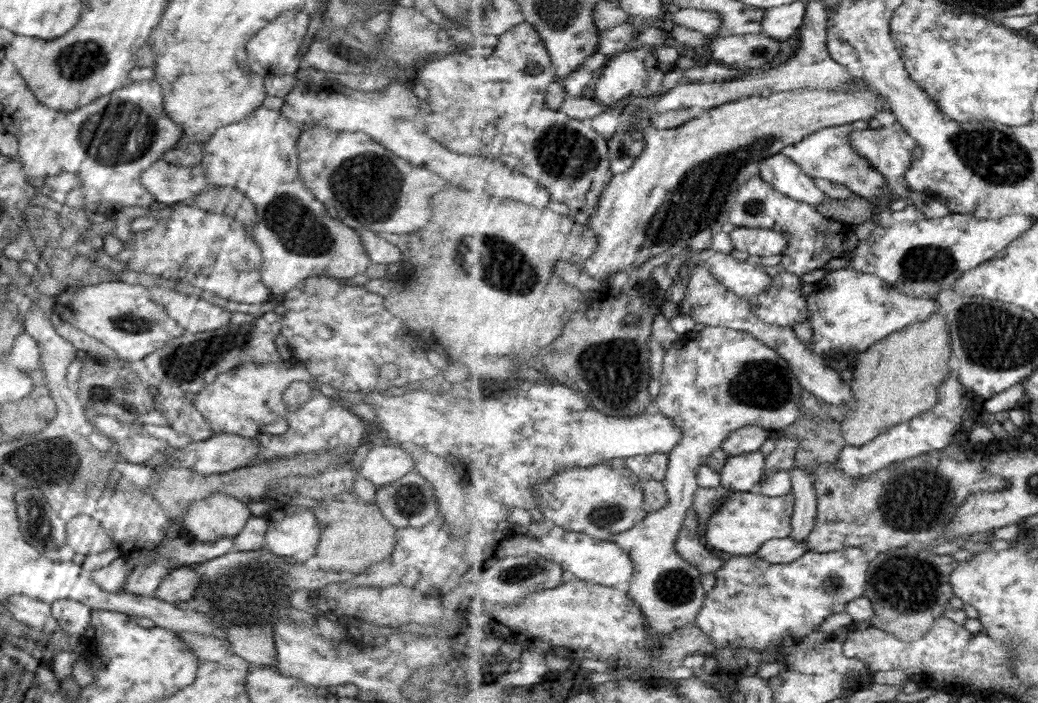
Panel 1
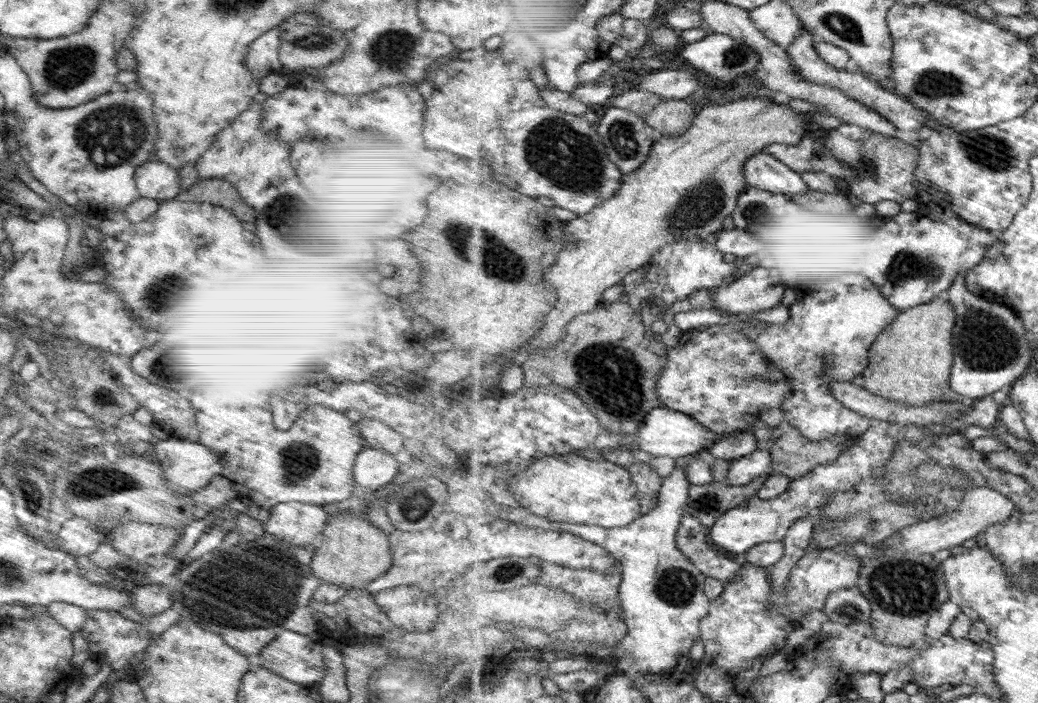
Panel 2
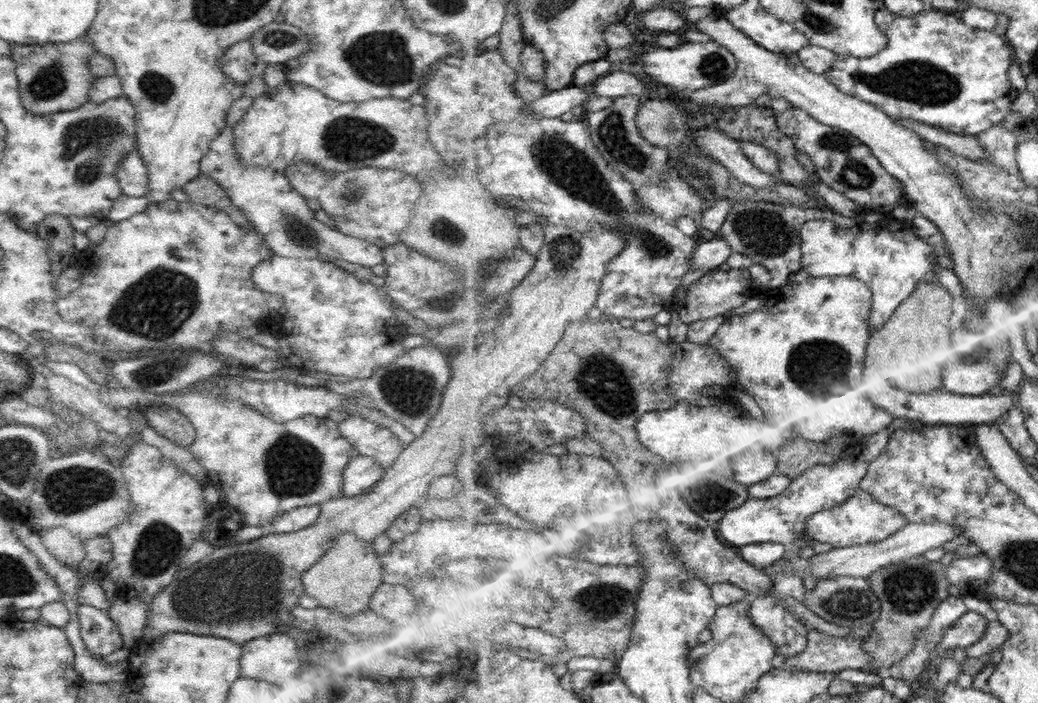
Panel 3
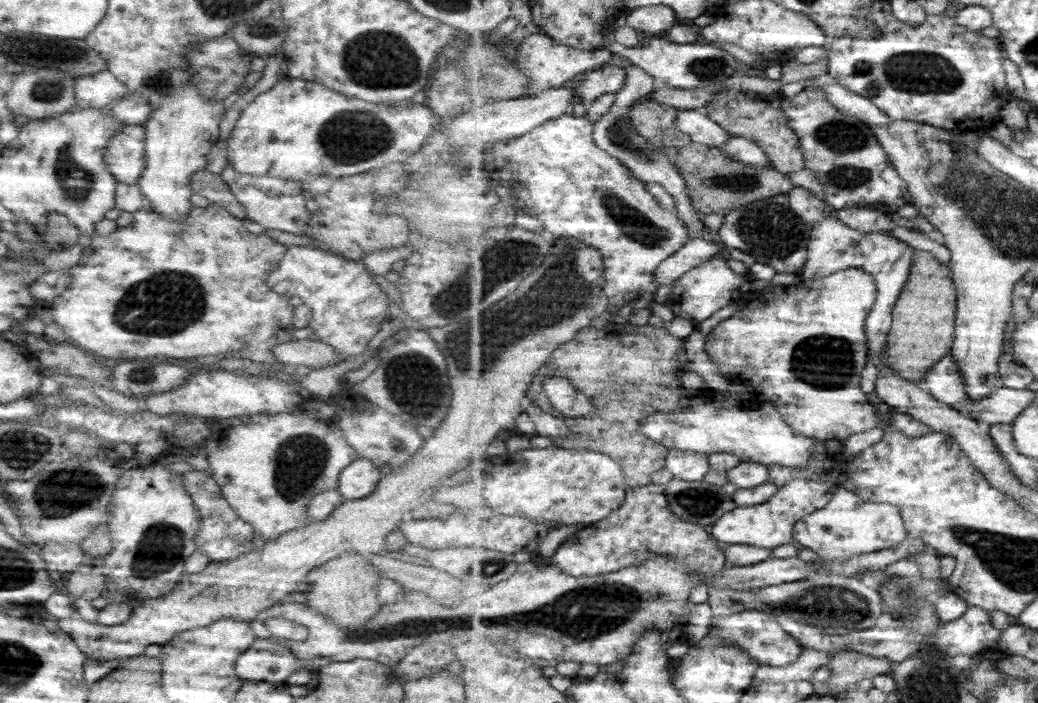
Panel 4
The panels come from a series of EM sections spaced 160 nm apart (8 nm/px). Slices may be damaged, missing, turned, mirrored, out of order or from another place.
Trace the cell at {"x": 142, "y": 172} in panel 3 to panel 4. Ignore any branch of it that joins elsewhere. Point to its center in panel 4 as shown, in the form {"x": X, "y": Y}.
{"x": 124, "y": 153}

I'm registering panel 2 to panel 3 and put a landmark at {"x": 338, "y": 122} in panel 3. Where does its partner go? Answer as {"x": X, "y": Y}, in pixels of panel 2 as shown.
{"x": 344, "y": 119}

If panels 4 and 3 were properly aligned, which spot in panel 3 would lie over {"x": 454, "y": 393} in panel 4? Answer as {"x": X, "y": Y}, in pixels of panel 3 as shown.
{"x": 448, "y": 396}

